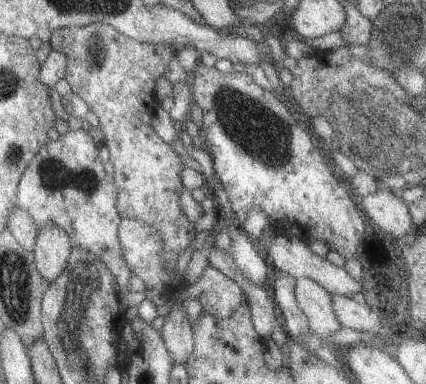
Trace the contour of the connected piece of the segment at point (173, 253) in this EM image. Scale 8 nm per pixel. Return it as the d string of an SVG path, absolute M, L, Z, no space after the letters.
M104 24L54 30L48 34L48 44L52 50L66 54L64 80L72 94L80 96L98 118L98 130L104 136L104 146L110 150L108 162L114 166L112 178L118 188L118 216L150 224L162 238L164 266L174 270L176 256L188 246L196 232L194 224L178 206L178 196L184 188L180 180L184 166L172 146L160 140L148 124L154 108L158 108L158 100L152 96L156 80L174 58L174 48L142 44Z

